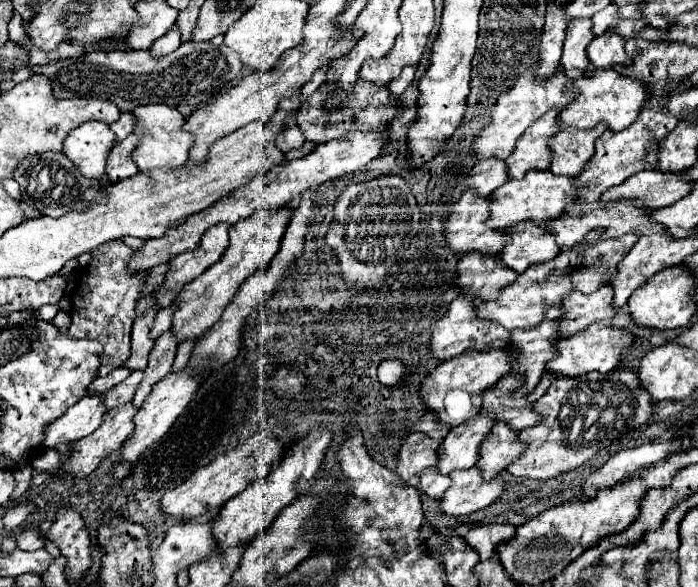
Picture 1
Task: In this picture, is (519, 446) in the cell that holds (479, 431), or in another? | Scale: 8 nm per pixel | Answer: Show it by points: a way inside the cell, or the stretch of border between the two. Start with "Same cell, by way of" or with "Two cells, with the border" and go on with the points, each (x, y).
Two cells, with the border (476, 466), (480, 457), (479, 449), (490, 438), (491, 431), (494, 430), (495, 423), (498, 422)

